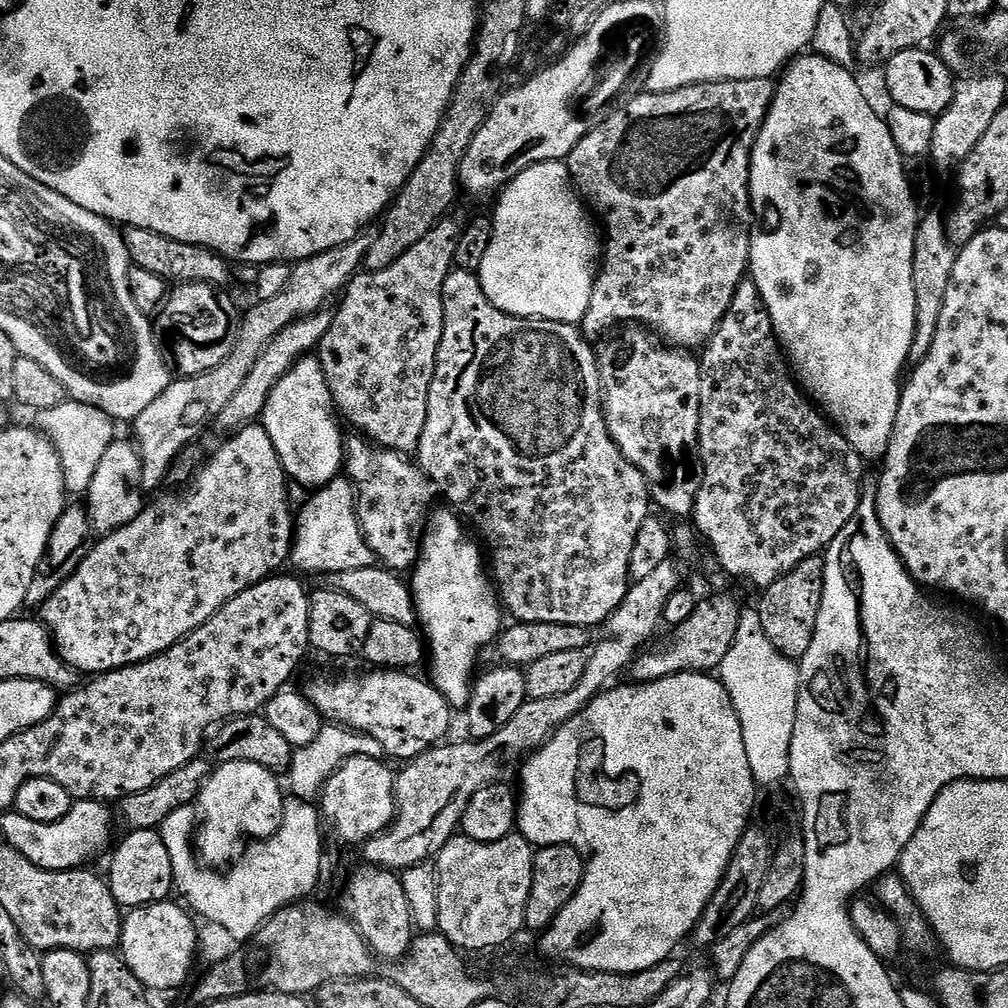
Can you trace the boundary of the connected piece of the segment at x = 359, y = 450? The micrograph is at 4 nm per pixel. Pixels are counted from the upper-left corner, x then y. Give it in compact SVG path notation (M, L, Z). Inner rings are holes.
M359 434L353 437L346 444L346 476L354 485L361 533L383 567L397 574L407 573L418 559L418 529L429 511L430 481L407 455L381 448Z

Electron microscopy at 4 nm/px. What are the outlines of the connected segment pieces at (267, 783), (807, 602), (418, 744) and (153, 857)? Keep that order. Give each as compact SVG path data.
M235 760L211 769L200 787L198 831L194 837L195 851L205 865L216 870L227 869L241 855L244 836L259 842L276 833L278 826L282 826L286 799L286 792L280 789L280 779L277 773L258 762Z
M811 556L794 566L790 574L778 578L778 582L763 589L761 596L764 597L758 603L762 630L766 630L766 638L770 638L770 642L774 642L774 646L786 658L798 662L804 657L806 650L810 650L818 622L818 610L822 606L823 585L824 561L820 556Z
M368 670L365 676L340 676L337 680L327 680L320 676L309 682L306 695L314 710L318 710L321 721L374 738L375 742L384 747L389 757L400 762L410 761L439 745L447 737L444 735L454 716L454 710L448 705L444 695L431 682L427 679L419 680L416 674L409 674L404 670Z
M138 829L129 831L128 837L115 845L111 853L112 865L106 871L108 889L114 894L121 909L145 908L151 904L162 904L173 895L172 867L170 854L166 851L166 842L162 842L157 829Z

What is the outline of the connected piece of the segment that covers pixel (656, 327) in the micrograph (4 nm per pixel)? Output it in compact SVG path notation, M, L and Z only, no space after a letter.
M769 78L715 80L709 84L688 84L685 88L669 92L645 91L644 96L634 97L629 104L621 103L592 131L585 134L582 142L578 142L578 146L574 146L574 150L566 157L568 172L572 175L577 193L586 201L587 207L595 213L598 220L600 215L599 223L606 237L602 244L602 263L596 274L596 283L592 285L590 306L584 315L582 332L585 337L600 336L607 328L615 329L617 326L628 326L635 322L651 330L663 343L681 350L700 350L708 343L708 339L716 332L716 327L720 325L721 318L730 306L741 280L745 279L749 271L752 198L748 195L748 175L752 169L752 148L756 145L756 136L760 133L760 127L764 125L775 93L776 84Z

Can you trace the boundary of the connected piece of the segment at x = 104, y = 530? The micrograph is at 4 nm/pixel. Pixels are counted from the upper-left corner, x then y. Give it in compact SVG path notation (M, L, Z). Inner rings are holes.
M117 438L110 446L106 446L106 454L102 454L102 462L98 462L98 470L94 474L94 482L90 482L86 493L86 511L92 523L93 533L107 534L126 526L138 516L146 506L145 493L142 491L142 462L140 452L131 439Z

